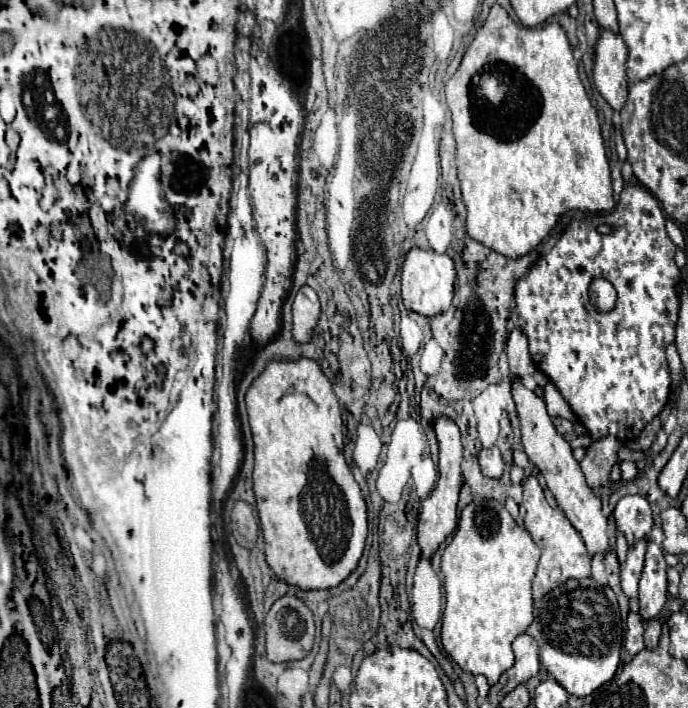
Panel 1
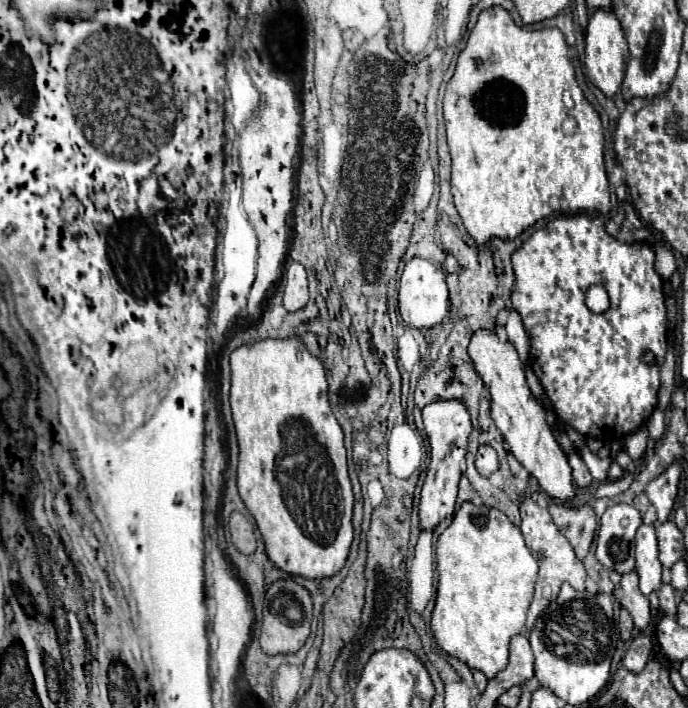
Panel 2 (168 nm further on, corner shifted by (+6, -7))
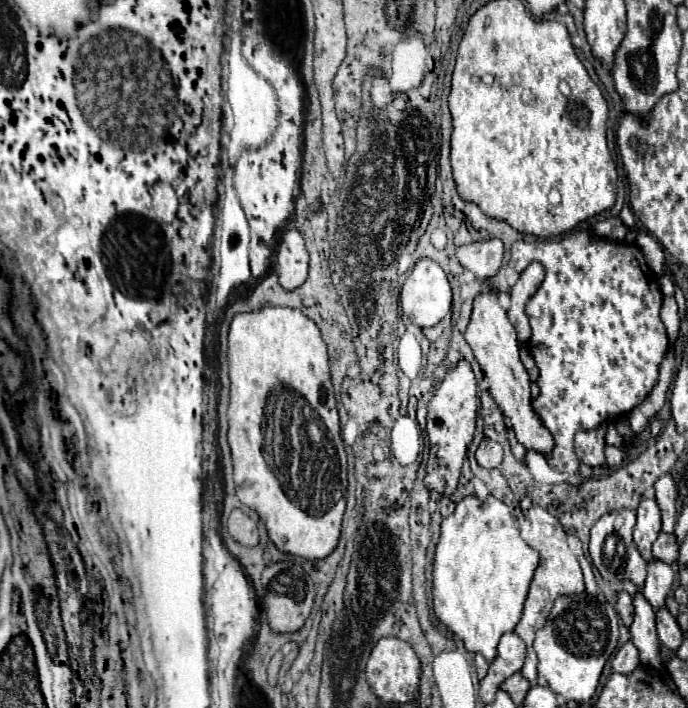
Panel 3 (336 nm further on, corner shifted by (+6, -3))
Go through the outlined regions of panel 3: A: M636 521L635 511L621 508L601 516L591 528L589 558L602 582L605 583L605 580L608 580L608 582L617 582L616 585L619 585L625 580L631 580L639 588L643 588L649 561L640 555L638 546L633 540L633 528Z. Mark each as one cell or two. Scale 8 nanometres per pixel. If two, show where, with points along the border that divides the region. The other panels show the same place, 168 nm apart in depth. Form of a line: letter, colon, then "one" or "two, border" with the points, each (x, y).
A: one

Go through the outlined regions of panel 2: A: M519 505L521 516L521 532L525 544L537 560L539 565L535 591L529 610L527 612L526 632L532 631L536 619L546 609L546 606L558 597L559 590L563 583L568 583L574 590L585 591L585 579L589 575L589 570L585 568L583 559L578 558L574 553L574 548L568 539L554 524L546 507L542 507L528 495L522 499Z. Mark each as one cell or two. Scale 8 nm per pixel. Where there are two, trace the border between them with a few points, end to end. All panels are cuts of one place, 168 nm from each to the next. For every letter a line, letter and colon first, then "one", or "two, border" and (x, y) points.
A: one

